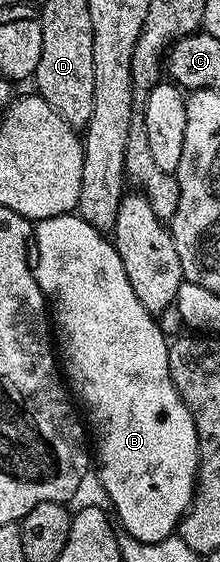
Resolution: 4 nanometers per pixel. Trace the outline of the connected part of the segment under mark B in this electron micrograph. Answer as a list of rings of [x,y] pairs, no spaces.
[[[71,213],[69,215],[54,215],[50,219],[37,220],[36,226],[32,231],[32,243],[36,248],[36,258],[33,260],[34,275],[38,279],[38,284],[42,294],[46,296],[49,306],[52,308],[52,319],[56,324],[56,343],[60,348],[60,367],[68,380],[69,386],[76,392],[77,398],[90,406],[90,419],[94,422],[94,427],[98,430],[98,435],[102,438],[102,444],[96,447],[96,459],[102,462],[102,487],[110,494],[110,503],[114,506],[113,514],[118,514],[117,522],[122,522],[121,530],[127,535],[133,536],[138,541],[145,543],[155,543],[171,538],[177,532],[178,525],[182,521],[182,516],[190,510],[196,494],[196,484],[198,481],[198,438],[196,437],[196,425],[192,421],[192,413],[184,405],[184,401],[178,396],[176,385],[170,376],[168,369],[168,349],[170,343],[167,335],[158,327],[158,320],[150,314],[144,305],[132,293],[132,285],[128,281],[128,273],[124,273],[124,261],[120,261],[118,251],[113,242],[103,232],[98,231],[88,221],[84,221],[81,215]]]

